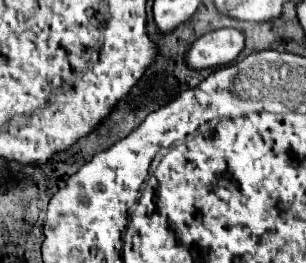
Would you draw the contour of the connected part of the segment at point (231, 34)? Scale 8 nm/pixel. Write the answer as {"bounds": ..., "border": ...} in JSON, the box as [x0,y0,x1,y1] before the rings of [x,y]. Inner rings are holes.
{"bounds":[186,28,244,70],"border":[[[234,28],[214,30],[200,36],[186,52],[186,64],[192,70],[206,70],[224,66],[240,54],[244,48],[244,34]]]}

